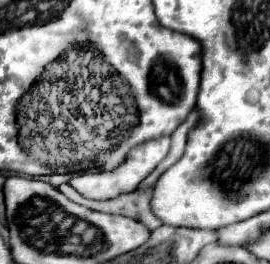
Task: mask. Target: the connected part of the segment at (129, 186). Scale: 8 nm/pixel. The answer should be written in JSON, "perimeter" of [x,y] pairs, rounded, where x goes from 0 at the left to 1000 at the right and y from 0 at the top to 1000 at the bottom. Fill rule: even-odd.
{"perimeter":[[[585,523],[585,530],[563,530],[563,538],[533,538],[519,545],[504,568],[489,568],[474,583],[474,606],[459,621],[444,621],[444,636],[415,644],[415,652],[385,652],[363,644],[319,644],[293,659],[278,655],[259,697],[319,750],[348,750],[348,758],[400,758],[400,750],[430,750],[459,727],[489,727],[526,682],[533,667],[548,667],[578,629],[585,614],[622,583],[622,561],[630,561],[630,523]]]}

